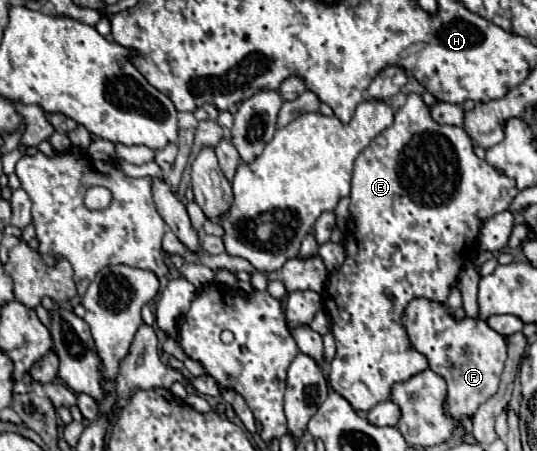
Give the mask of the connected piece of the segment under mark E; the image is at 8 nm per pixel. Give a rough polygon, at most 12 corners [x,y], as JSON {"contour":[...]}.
{"contour":[[418,93],[354,161],[358,251],[322,293],[356,409],[428,369],[446,301],[514,181]]}

